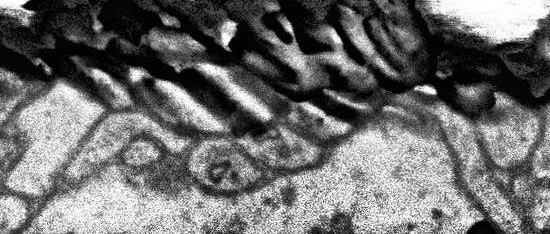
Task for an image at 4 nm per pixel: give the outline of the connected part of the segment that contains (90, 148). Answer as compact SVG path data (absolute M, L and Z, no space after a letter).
M137 104L130 108L118 108L117 110L108 108L106 110L102 120L99 120L98 124L95 124L94 128L87 133L86 140L78 145L74 156L66 163L62 178L64 182L69 182L69 187L75 188L87 182L88 179L97 177L101 172L115 167L120 162L122 152L126 152L126 147L133 140L155 140L158 148L162 148L165 159L184 159L186 152L190 152L193 135L175 121L167 122L162 115L155 114L152 110L143 110L142 106Z

